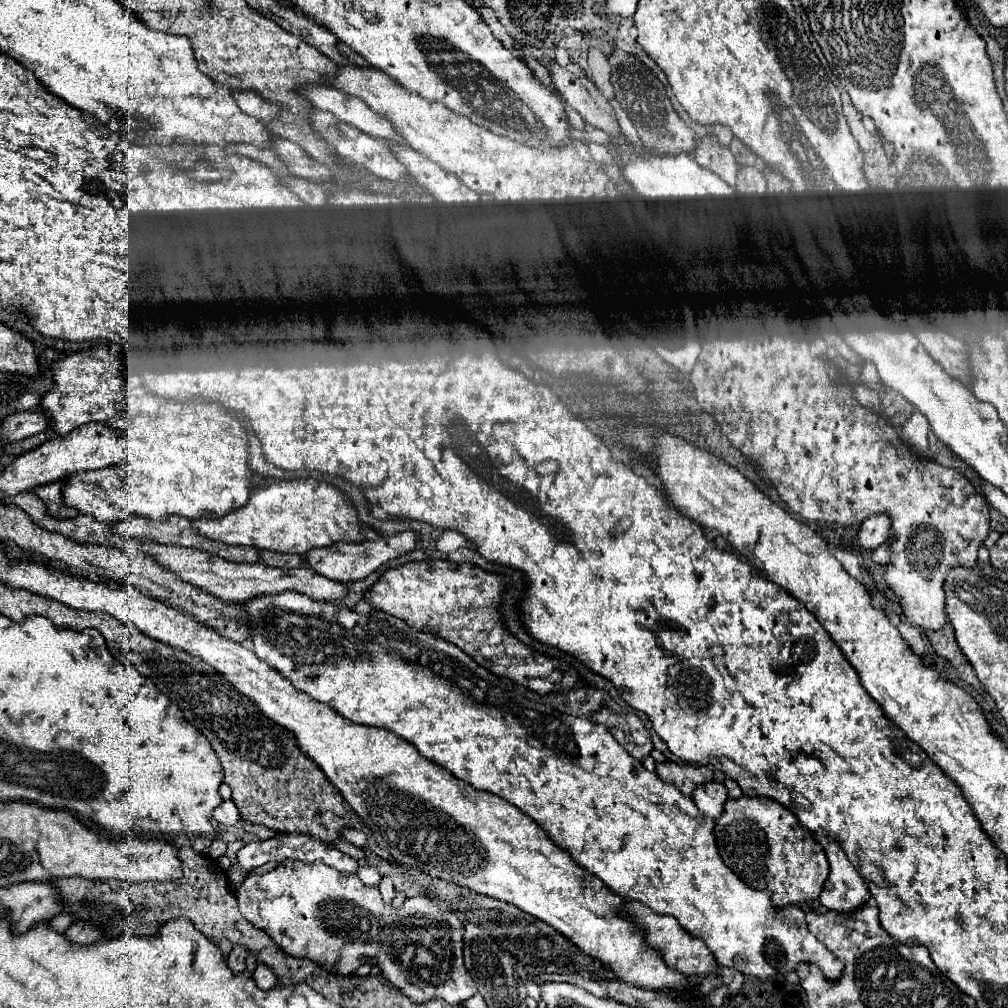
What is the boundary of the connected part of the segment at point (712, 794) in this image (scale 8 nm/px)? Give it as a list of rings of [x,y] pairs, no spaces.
[[[720,782],[700,784],[692,796],[692,800],[696,800],[696,806],[710,818],[718,818],[722,814],[726,798],[726,788]]]

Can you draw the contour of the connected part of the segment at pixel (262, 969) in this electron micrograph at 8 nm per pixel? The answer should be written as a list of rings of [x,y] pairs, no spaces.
[[[262,962],[256,964],[256,970],[254,970],[252,976],[254,976],[256,984],[258,984],[262,990],[270,990],[270,988],[278,986],[278,978],[276,978],[274,972],[272,972],[266,964],[262,964]]]

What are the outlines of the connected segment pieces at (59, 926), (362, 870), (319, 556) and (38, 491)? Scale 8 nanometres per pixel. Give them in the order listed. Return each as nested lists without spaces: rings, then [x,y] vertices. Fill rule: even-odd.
[[[58,914],[54,920],[50,920],[50,928],[54,928],[56,932],[66,932],[72,922],[74,922],[72,916],[68,916],[68,914]]]
[[[360,866],[360,868],[358,868],[358,878],[360,878],[364,884],[376,886],[376,884],[380,882],[380,872],[378,872],[378,868],[374,868],[374,866]]]
[[[400,532],[396,536],[384,536],[380,540],[366,540],[366,542],[354,542],[354,544],[348,544],[348,542],[338,542],[338,544],[332,544],[328,548],[314,548],[310,552],[306,552],[306,566],[310,570],[314,570],[316,574],[328,578],[328,580],[336,580],[336,582],[356,582],[356,580],[364,580],[370,572],[378,570],[384,562],[392,560],[392,558],[398,558],[402,554],[408,554],[414,550],[416,546],[416,540],[418,540],[418,534],[414,532]]]
[[[52,482],[52,484],[44,484],[40,488],[34,488],[32,494],[36,494],[44,506],[46,512],[54,518],[74,518],[78,512],[66,504],[62,504],[62,486],[64,482]]]

